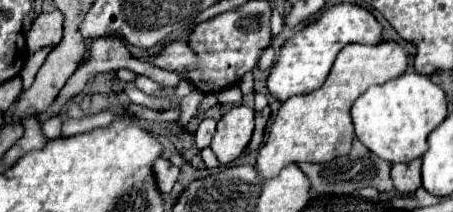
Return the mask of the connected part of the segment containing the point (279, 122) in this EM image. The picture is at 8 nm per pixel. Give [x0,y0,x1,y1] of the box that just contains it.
[256,41,408,179]

